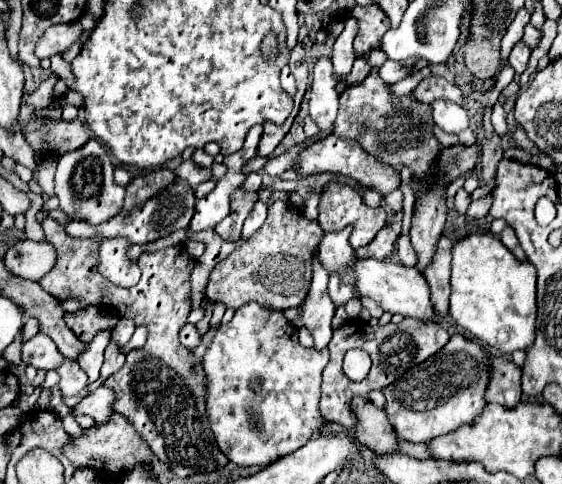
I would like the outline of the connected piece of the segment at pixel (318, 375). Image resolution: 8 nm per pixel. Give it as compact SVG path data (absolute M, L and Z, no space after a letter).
M248 302L246 306L238 308L234 318L228 322L228 324L220 324L220 328L216 330L210 346L206 348L206 354L202 356L202 368L204 368L204 374L206 374L206 392L208 392L208 400L206 400L206 414L208 414L208 422L210 422L210 428L216 436L216 442L218 442L218 448L222 450L222 454L234 462L236 466L266 466L266 462L274 462L282 456L288 456L290 452L302 448L306 444L306 436L312 436L316 430L320 430L322 426L322 414L318 410L318 402L320 402L320 384L322 384L322 370L324 366L328 364L328 348L324 350L316 350L316 348L304 348L300 346L298 342L298 328L286 320L284 312L282 310L268 310L256 302Z

